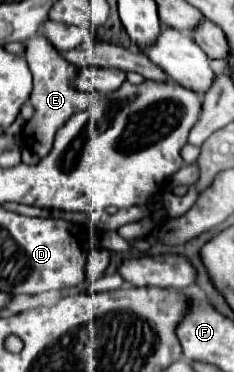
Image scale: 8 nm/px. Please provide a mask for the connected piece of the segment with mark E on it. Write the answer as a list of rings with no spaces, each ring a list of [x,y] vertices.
[[[35,35],[27,39],[23,55],[33,73],[33,93],[29,101],[35,107],[33,119],[29,119],[25,125],[25,135],[27,135],[25,145],[39,157],[45,157],[53,147],[55,133],[69,121],[71,115],[75,115],[77,111],[89,109],[93,99],[101,99],[101,93],[77,91],[73,87],[73,79],[77,77],[77,67],[69,63],[65,57],[61,57],[61,53],[53,47],[53,43],[49,43],[43,35]]]

